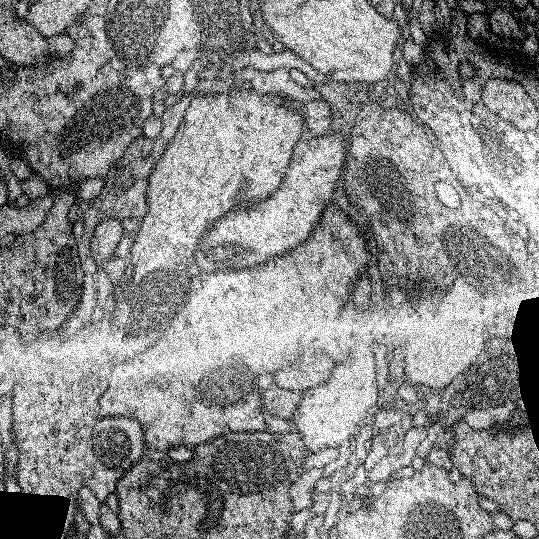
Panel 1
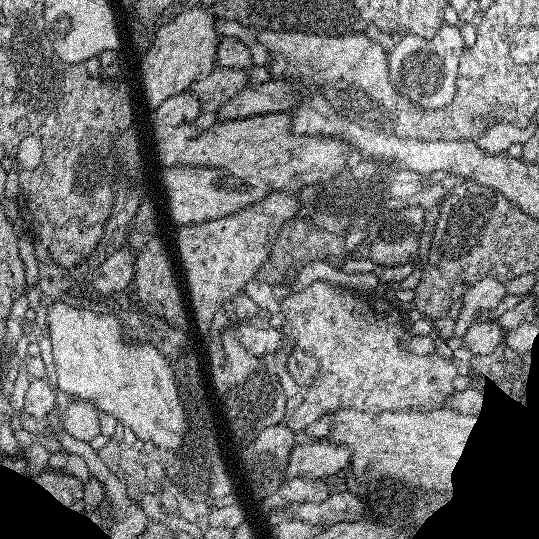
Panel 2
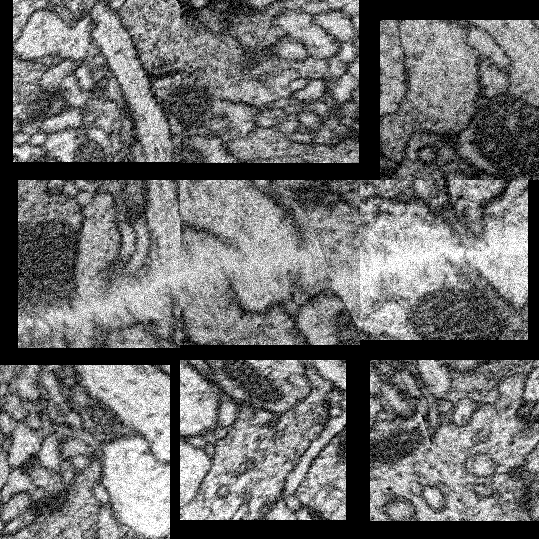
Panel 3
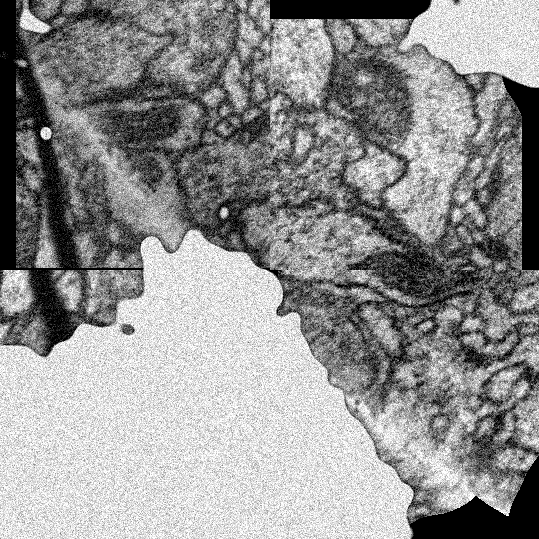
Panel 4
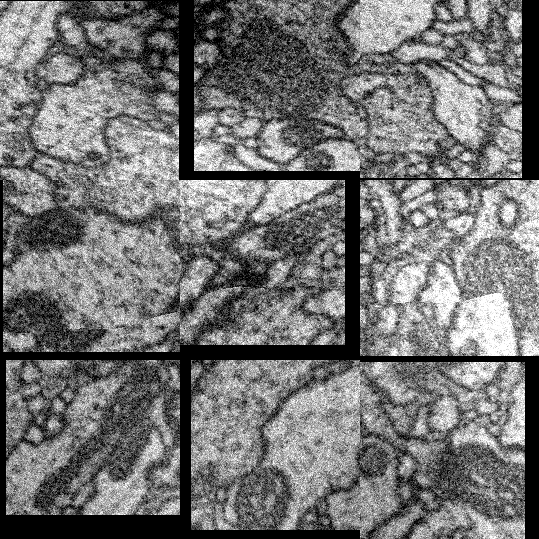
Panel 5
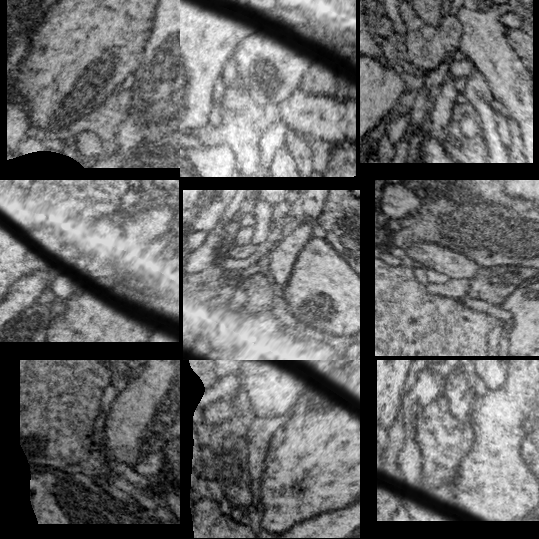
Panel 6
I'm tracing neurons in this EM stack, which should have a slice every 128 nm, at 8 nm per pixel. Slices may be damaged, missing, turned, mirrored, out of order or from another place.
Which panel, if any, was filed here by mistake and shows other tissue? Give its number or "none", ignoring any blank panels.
none

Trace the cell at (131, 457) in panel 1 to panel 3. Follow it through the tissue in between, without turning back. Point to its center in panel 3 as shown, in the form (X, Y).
(86, 156)

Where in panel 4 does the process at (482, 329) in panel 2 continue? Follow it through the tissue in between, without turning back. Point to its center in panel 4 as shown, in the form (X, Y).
(247, 38)

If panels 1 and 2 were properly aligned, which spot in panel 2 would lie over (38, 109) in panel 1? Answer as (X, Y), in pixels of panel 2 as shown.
(380, 364)

